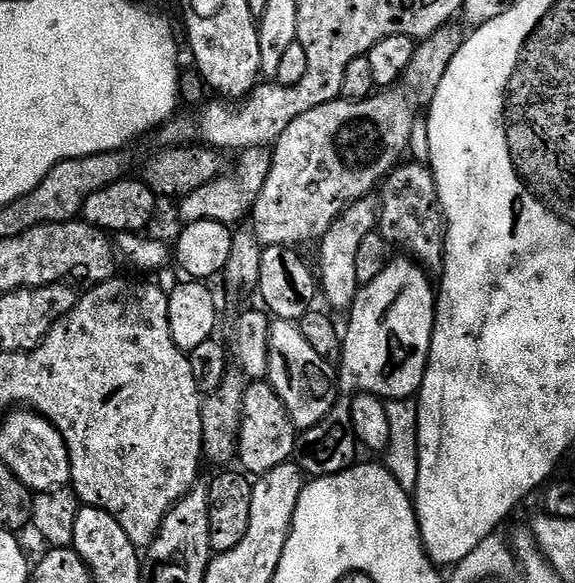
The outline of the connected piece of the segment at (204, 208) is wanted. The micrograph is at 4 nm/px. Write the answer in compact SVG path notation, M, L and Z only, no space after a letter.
M266 146L250 147L238 152L239 160L235 163L235 168L228 175L216 174L211 182L201 185L193 193L182 196L183 204L179 207L179 215L183 218L184 224L193 221L217 221L228 225L239 225L239 223L250 216L255 208L255 202L261 199L261 189L265 189L265 181L269 181L271 172L271 154Z

